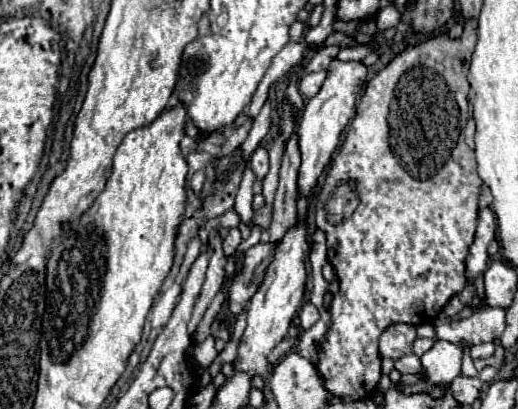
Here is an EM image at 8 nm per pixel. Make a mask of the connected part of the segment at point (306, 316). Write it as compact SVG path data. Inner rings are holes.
M312 303L302 305L302 309L300 309L300 323L302 323L304 329L310 329L318 319L320 319L320 313L318 313L318 309Z

